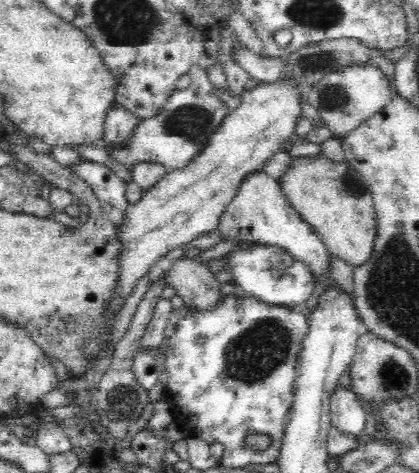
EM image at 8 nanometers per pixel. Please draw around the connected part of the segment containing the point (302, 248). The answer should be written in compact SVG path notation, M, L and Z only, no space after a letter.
M264 171L249 174L243 180L236 196L220 216L216 227L222 232L220 234L222 240L244 240L283 248L294 257L294 260L300 261L300 264L306 265L306 269L310 269L318 290L328 286L326 280L330 280L332 255L312 227L302 220L286 200L279 183Z

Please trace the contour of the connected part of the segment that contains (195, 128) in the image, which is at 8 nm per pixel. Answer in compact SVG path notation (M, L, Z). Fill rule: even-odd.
M196 64L190 66L188 75L190 75L190 86L184 90L175 89L172 96L167 100L165 108L161 110L159 115L141 120L141 124L138 124L136 132L134 132L134 138L131 140L132 144L126 145L119 149L108 149L109 154L127 170L132 170L136 162L160 162L165 166L166 172L172 172L173 170L182 170L189 166L194 157L197 157L198 153L206 148L206 145L210 144L210 138L216 134L224 122L225 116L231 111L231 109L222 100L219 100L214 94L214 87L206 71Z

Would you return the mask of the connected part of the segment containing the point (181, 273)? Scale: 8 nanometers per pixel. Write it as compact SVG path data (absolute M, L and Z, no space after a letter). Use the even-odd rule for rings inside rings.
M190 255L174 260L169 269L168 286L175 289L175 294L183 298L185 306L195 313L216 310L227 295L220 294L220 282L214 272Z

